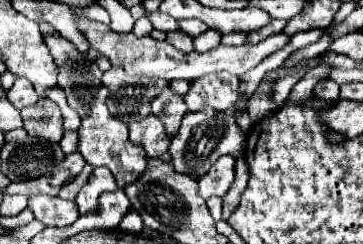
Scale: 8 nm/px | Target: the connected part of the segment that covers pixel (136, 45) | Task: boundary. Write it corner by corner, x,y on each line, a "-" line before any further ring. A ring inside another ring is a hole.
74,17
78,31
86,37
86,41
90,43
90,47
94,47
100,55
104,55
114,67
122,67
126,73
130,75
146,75
146,77
162,77
162,79
198,79
210,73
218,73
218,71
228,71
236,77
244,75
248,69
256,67
262,59
266,59
268,55
272,55
274,51
282,49
284,45
290,43
290,37
286,33
278,33
272,35
264,41
260,41
258,45
240,45
240,47
224,47
218,45
212,51
206,53
180,53
176,51
170,43
166,41
156,41
150,35
146,37
136,37
134,33
114,33
108,25
86,19
86,17

